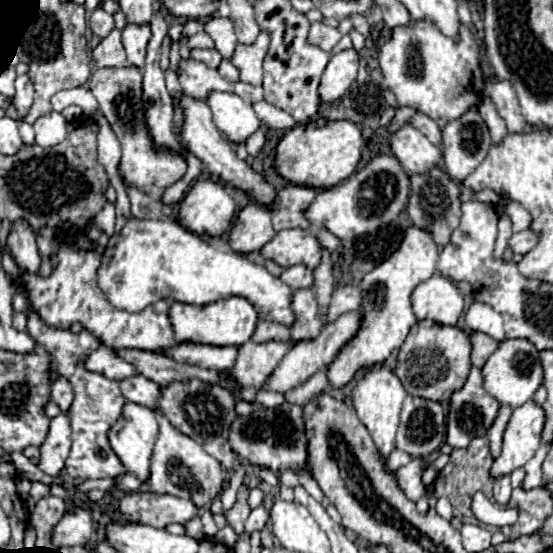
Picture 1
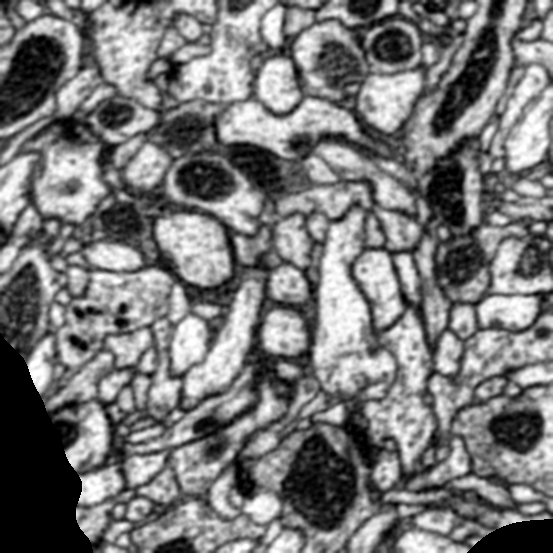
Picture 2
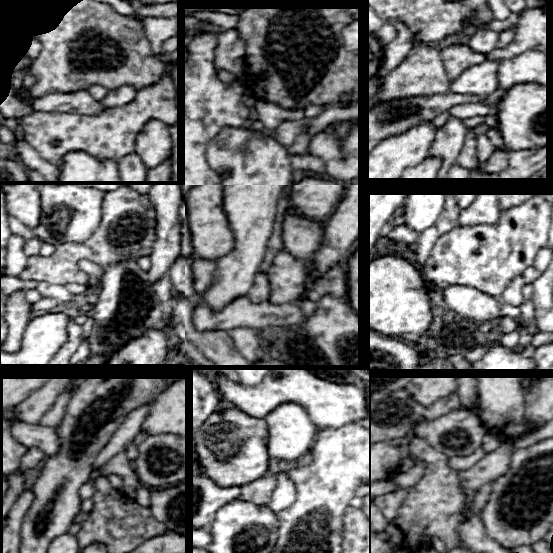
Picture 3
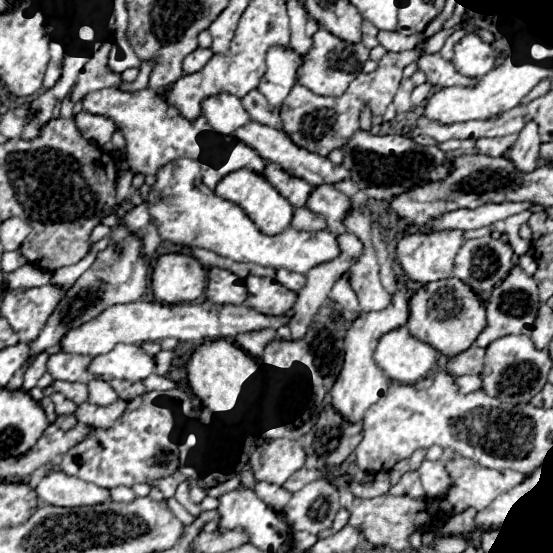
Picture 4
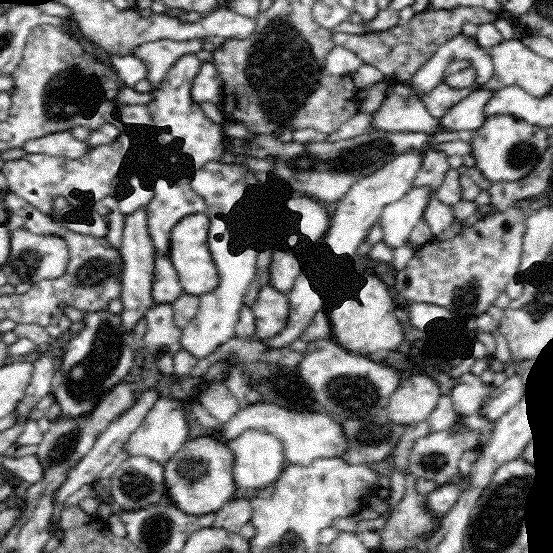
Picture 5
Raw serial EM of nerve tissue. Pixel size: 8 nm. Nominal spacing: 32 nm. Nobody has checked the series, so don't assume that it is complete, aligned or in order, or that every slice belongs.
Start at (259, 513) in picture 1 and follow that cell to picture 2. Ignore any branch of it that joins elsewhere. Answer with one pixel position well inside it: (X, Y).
(532, 189)

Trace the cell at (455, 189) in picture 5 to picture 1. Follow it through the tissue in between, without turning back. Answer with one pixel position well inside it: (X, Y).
(213, 58)

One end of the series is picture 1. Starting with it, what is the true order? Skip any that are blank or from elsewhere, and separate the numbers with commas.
1, 2, 3, 4, 5

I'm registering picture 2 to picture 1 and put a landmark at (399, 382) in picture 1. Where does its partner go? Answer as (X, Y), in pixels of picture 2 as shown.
(363, 85)

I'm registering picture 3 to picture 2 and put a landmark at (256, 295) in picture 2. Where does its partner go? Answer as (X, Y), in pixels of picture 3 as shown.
(335, 231)

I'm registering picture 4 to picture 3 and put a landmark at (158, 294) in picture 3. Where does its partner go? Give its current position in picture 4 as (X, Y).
(355, 184)

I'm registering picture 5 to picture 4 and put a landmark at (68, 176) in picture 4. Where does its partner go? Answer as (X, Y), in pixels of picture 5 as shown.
(264, 81)

